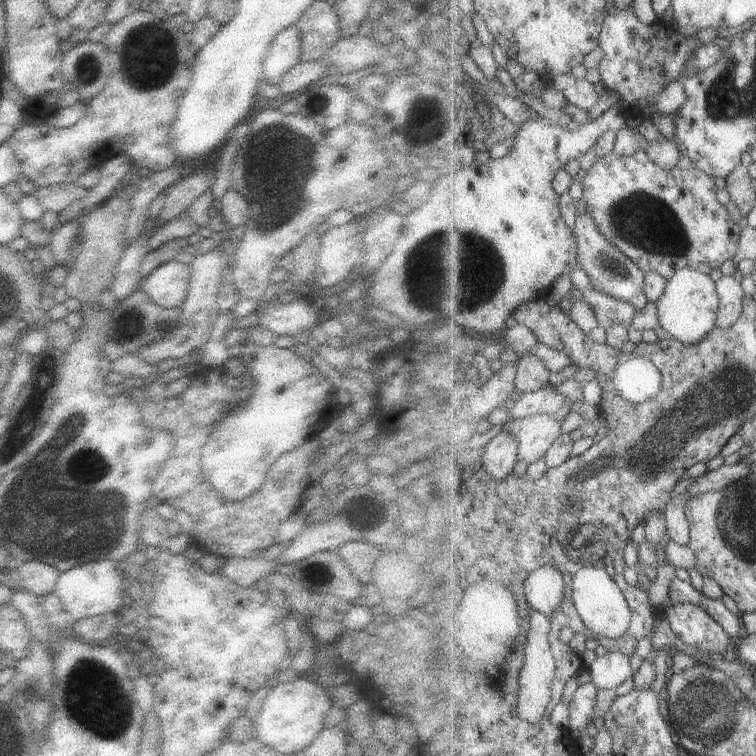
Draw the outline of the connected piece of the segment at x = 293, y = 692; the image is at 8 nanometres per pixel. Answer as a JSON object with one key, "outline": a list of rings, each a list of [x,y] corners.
{"outline":[[[296,676],[283,683],[274,681],[271,686],[273,690],[265,696],[257,718],[252,718],[255,720],[254,736],[279,754],[295,754],[307,748],[324,727],[326,712],[332,705],[330,689],[308,676]]]}

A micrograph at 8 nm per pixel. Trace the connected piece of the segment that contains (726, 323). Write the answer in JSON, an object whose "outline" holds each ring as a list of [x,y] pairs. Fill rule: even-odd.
{"outline":[[[723,275],[716,281],[717,292],[720,293],[720,310],[718,311],[717,327],[731,328],[744,311],[745,292],[740,280],[735,275]]]}

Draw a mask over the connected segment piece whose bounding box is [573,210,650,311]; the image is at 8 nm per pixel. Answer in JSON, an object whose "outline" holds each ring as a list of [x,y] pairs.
{"outline":[[[585,210],[582,215],[576,217],[573,231],[578,242],[579,267],[589,275],[590,288],[633,303],[638,311],[643,310],[650,301],[644,291],[646,272],[641,270],[632,258],[606,240],[606,236],[589,211]]]}

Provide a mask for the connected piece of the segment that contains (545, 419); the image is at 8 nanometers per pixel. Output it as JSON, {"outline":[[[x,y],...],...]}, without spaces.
{"outline":[[[540,414],[507,422],[503,431],[518,438],[518,460],[527,461],[528,466],[545,456],[553,443],[564,432],[562,421],[550,414]]]}

